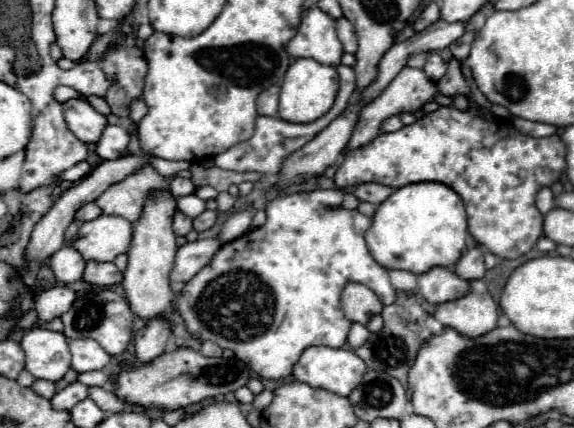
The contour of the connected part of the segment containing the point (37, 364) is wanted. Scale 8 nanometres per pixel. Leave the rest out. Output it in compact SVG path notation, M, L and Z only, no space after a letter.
M33 326L23 334L19 344L25 352L25 370L35 378L57 382L67 374L69 348L61 332Z

